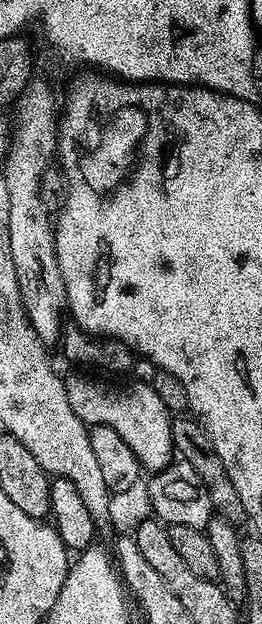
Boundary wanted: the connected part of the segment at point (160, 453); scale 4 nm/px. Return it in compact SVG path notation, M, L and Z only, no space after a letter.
M72 372L76 373L64 377L64 386L66 399L70 399L70 407L74 407L74 415L78 415L78 419L82 419L89 427L114 427L114 431L126 439L130 451L134 451L145 470L159 471L172 464L172 417L166 403L158 399L158 391L154 391L151 384L111 385L108 381L91 381L80 374L83 372Z

